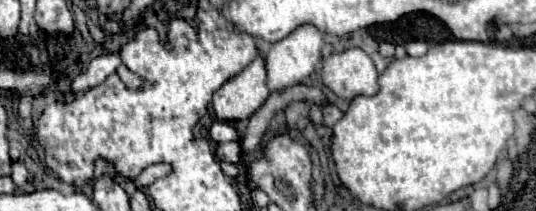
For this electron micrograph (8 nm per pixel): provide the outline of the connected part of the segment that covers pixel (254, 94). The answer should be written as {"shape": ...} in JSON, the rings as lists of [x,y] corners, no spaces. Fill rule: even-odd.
{"shape":[[[264,54],[258,56],[234,78],[230,78],[218,92],[214,92],[214,112],[218,120],[236,122],[248,120],[268,98]]]}

